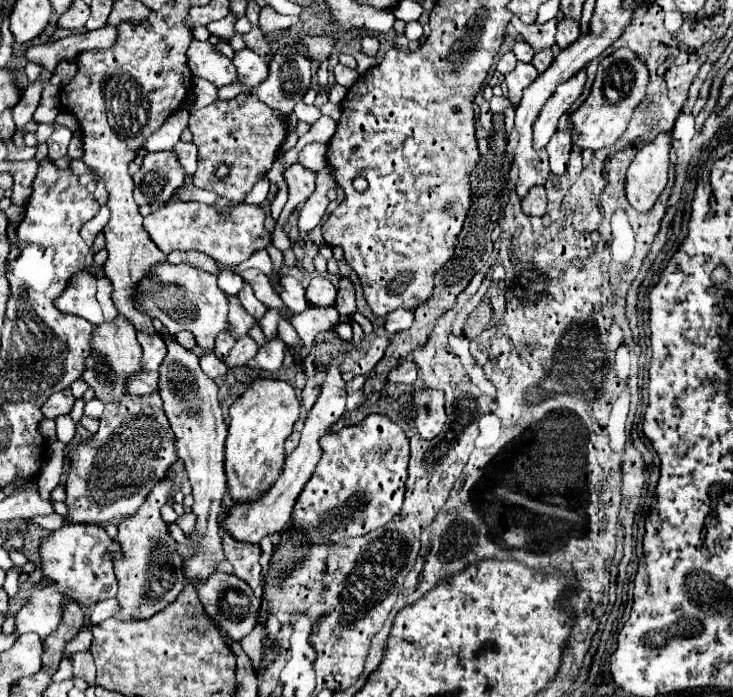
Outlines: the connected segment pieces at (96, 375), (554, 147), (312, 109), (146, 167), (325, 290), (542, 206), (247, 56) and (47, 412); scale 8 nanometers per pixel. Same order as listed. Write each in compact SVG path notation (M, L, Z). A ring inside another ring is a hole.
M118 316L110 324L100 324L92 338L92 356L86 362L86 370L82 380L96 392L96 398L104 404L116 404L126 394L126 382L132 374L142 370L142 348L136 340L134 326Z
M556 132L552 140L546 146L546 152L550 156L550 170L556 176L566 174L566 166L570 160L570 150L572 150L572 140L564 132Z
M298 102L298 104L296 104L294 114L300 118L300 122L306 122L306 124L310 124L310 126L320 118L320 110L318 110L316 106L306 106L304 102Z
M150 152L134 174L134 198L142 204L164 204L184 184L186 172L174 152Z
M316 276L306 290L306 298L318 306L332 306L336 298L336 288L326 276Z
M536 186L528 192L526 198L520 200L520 206L522 206L522 212L526 216L544 216L546 214L546 190L544 186Z
M248 48L236 52L234 66L238 68L240 82L244 82L246 86L258 86L268 78L268 64Z
M68 388L68 390L60 390L60 392L52 394L52 396L44 402L44 406L42 406L42 414L44 414L46 418L56 420L58 416L70 414L74 402L76 402L76 398L72 396L72 390L70 390L70 388Z

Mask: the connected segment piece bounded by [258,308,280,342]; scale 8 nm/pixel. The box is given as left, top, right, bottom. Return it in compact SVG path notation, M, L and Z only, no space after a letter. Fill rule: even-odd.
M270 308L270 310L264 314L264 318L258 322L268 342L270 342L272 338L276 338L276 326L278 326L278 322L280 322L280 312L274 310L274 308Z

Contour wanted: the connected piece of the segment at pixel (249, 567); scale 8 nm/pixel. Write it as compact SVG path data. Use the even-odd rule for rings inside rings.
M222 536L224 556L234 566L234 574L248 582L248 586L258 592L260 596L260 582L262 582L262 566L260 556L262 550L258 544L240 544L240 540L232 540L232 536Z

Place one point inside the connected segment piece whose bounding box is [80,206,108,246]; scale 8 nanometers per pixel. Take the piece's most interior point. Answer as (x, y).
(92, 227)

